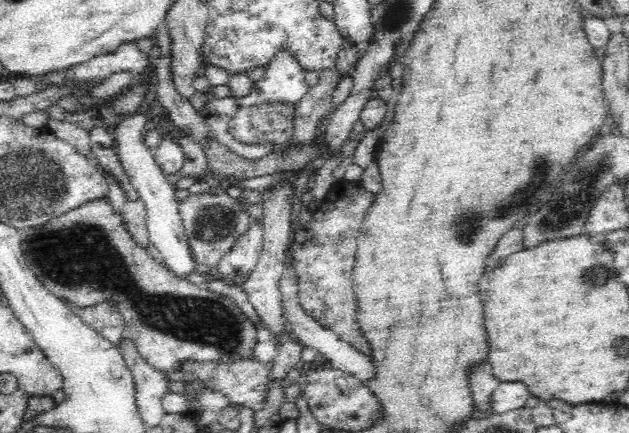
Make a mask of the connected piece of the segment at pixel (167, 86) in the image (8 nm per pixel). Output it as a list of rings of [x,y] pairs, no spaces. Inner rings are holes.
[[[166,21],[160,23],[152,32],[151,39],[158,45],[158,59],[156,64],[157,103],[167,110],[168,117],[175,128],[186,130],[196,142],[201,143],[211,136],[205,121],[200,117],[198,111],[194,110],[189,99],[184,98],[174,82],[172,70],[172,36],[166,26]]]

